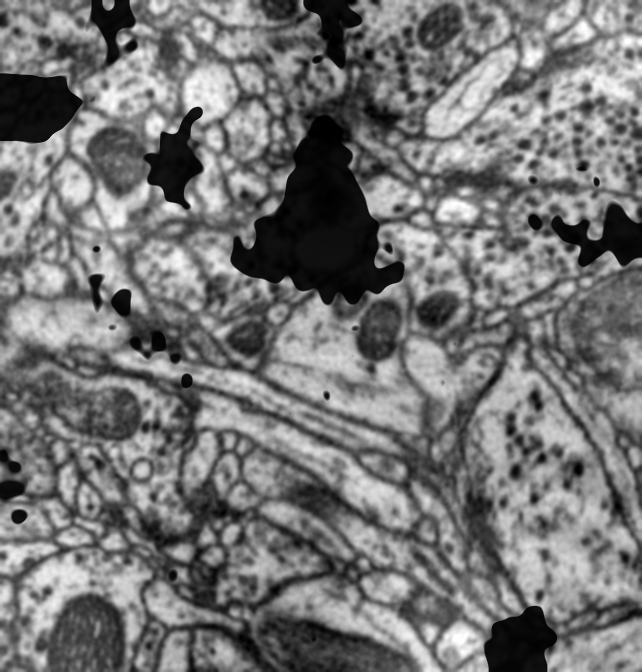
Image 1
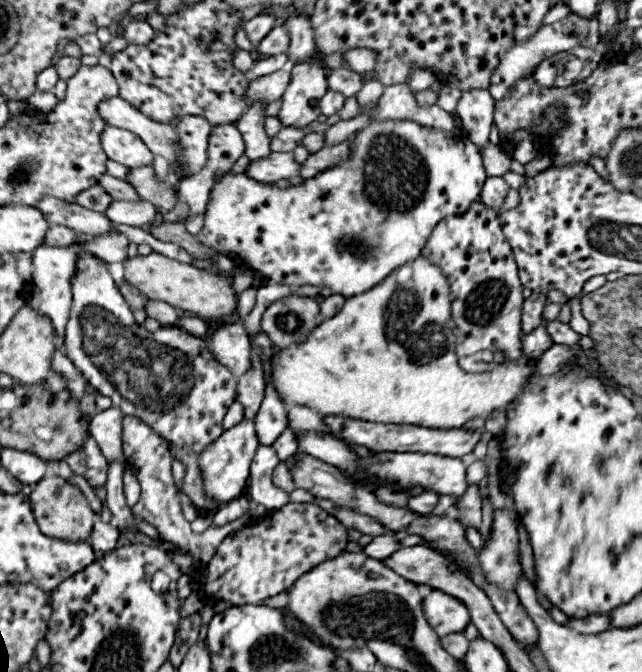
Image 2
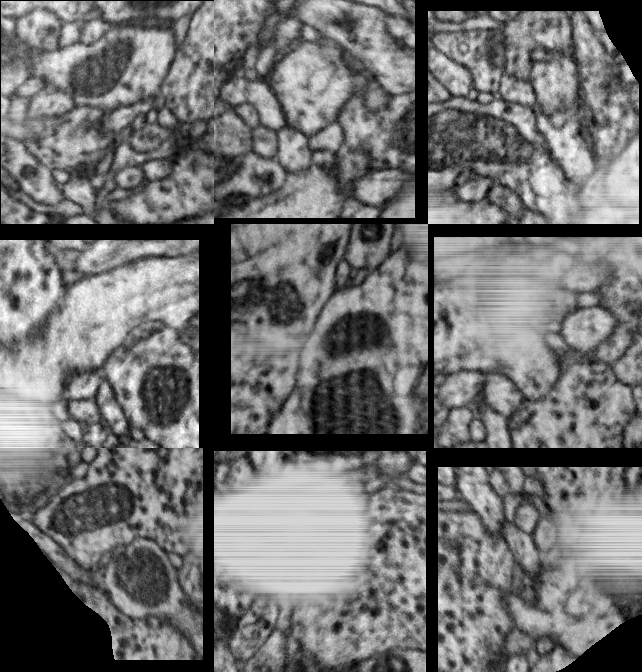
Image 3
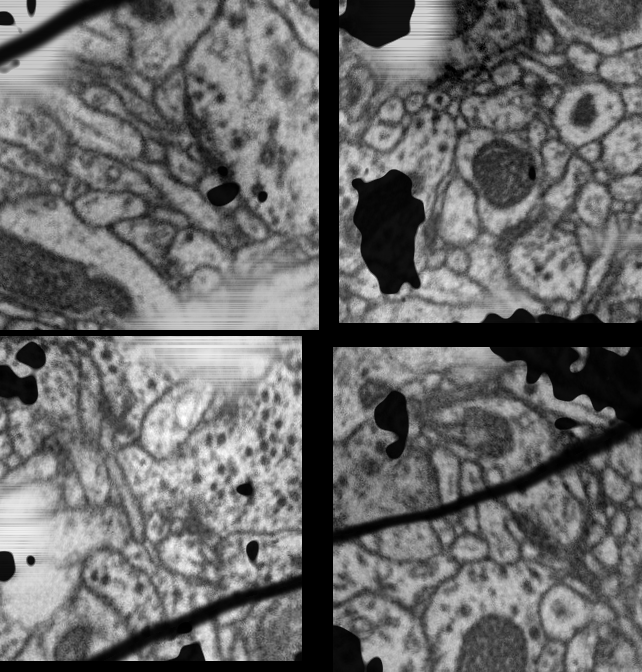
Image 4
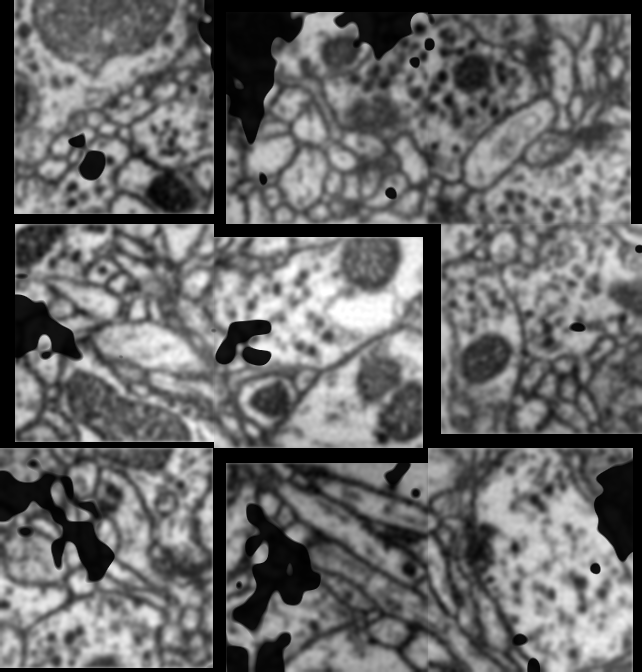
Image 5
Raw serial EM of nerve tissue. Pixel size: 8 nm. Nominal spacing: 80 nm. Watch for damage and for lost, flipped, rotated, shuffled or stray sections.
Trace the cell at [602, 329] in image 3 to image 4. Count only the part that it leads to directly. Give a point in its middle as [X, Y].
[459, 225]

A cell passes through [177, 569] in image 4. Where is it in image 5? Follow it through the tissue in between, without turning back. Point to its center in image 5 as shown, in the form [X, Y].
[502, 247]

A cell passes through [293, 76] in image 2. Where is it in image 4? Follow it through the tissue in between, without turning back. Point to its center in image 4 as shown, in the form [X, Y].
[625, 147]

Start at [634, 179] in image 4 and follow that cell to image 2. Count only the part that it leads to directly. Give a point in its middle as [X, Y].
[277, 165]

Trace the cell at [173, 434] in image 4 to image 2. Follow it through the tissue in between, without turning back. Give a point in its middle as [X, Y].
[562, 36]

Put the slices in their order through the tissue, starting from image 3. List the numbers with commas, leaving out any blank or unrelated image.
3, 2, 5, 1, 4

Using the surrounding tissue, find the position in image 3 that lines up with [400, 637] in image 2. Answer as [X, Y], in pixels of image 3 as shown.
[71, 66]

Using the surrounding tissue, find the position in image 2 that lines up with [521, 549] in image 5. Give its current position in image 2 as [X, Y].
[549, 446]

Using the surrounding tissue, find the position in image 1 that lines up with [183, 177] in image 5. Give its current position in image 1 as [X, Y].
[128, 134]

